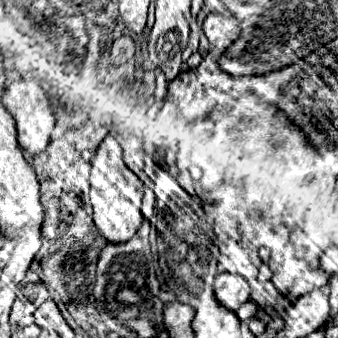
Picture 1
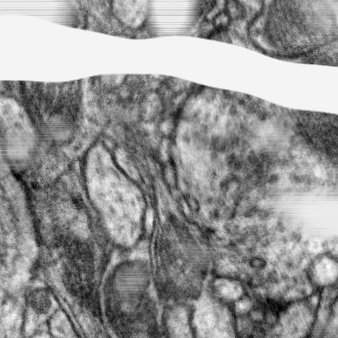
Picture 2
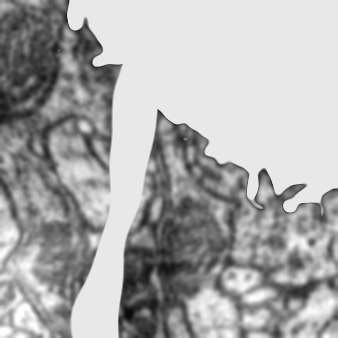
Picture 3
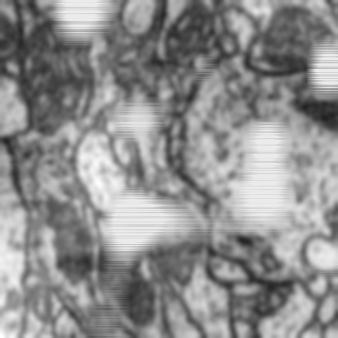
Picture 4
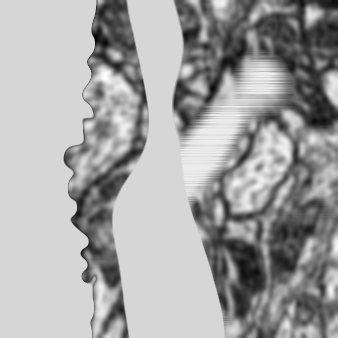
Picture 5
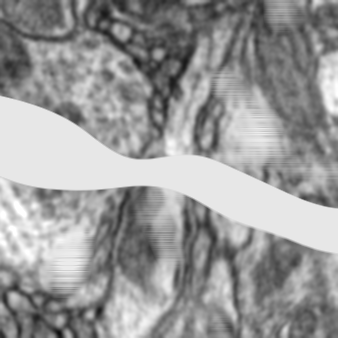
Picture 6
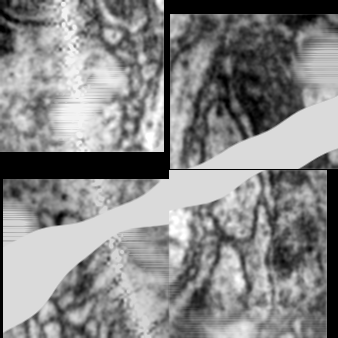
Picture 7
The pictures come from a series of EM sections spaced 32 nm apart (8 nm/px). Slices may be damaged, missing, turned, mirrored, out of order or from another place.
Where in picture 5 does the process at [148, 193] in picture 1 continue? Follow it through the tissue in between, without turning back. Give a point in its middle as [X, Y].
[218, 209]

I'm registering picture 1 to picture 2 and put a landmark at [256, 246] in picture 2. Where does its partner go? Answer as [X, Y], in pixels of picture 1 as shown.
[262, 230]

